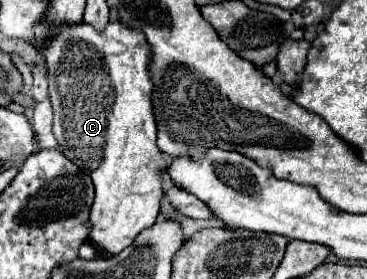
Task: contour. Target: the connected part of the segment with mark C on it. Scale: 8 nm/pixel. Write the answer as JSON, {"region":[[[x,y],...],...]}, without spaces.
{"region":[[[110,22],[106,26],[104,32],[94,32],[94,28],[90,28],[88,24],[78,24],[78,28],[66,28],[66,32],[62,32],[62,36],[58,36],[58,40],[54,40],[54,44],[50,44],[50,48],[46,48],[46,52],[42,52],[42,56],[46,58],[46,66],[48,66],[48,90],[50,90],[50,100],[52,100],[52,108],[54,108],[54,136],[58,140],[58,148],[64,152],[64,156],[68,160],[72,160],[74,164],[78,164],[78,168],[86,170],[96,186],[96,198],[94,204],[90,208],[90,236],[88,240],[98,246],[104,254],[114,256],[120,254],[124,248],[128,248],[142,230],[150,228],[156,218],[158,218],[158,210],[160,210],[160,200],[162,200],[162,172],[168,166],[168,162],[164,160],[162,152],[156,146],[156,122],[154,122],[154,114],[152,114],[152,104],[150,104],[150,92],[154,90],[154,84],[150,80],[150,72],[148,72],[148,58],[150,58],[150,46],[146,44],[146,36],[142,36],[140,32],[130,32],[130,28],[126,28],[124,24]]]}

